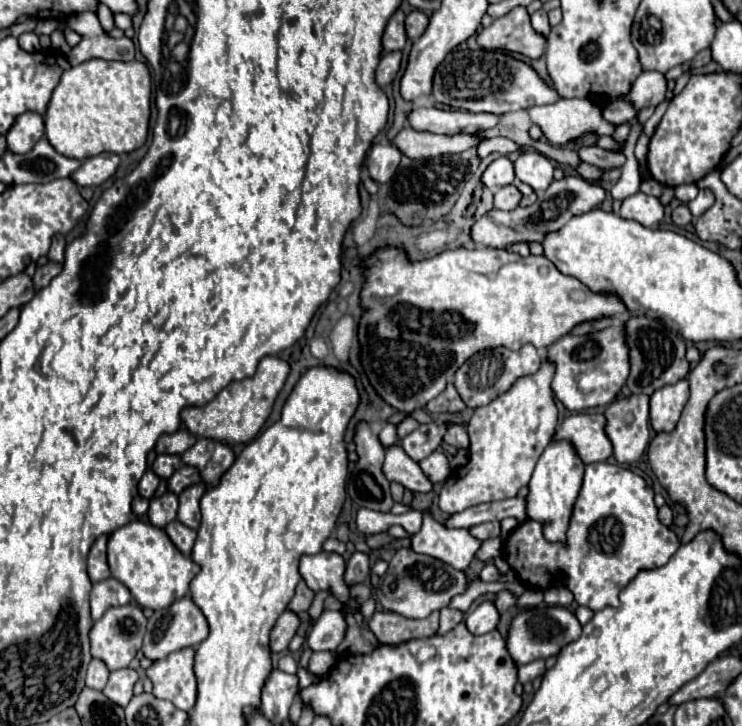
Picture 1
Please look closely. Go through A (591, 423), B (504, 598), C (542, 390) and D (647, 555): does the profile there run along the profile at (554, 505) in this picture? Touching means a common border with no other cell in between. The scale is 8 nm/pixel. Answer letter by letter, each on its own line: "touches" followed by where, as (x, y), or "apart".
A: touches (574, 447)
B: apart
C: touches (536, 462)
D: touches (569, 517)

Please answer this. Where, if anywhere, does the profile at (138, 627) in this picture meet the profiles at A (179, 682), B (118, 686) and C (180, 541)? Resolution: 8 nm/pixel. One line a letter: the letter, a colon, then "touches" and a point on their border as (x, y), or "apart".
A: apart
B: touches (119, 669)
C: apart

